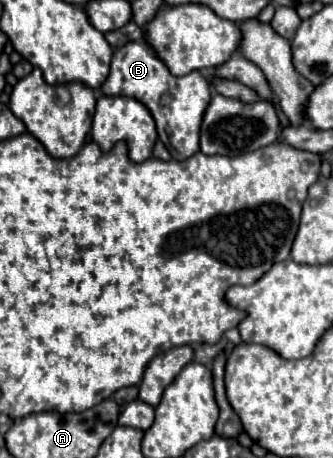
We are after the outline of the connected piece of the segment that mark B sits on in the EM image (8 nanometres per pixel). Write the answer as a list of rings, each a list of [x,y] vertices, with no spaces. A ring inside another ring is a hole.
[[[133,41],[115,49],[111,73],[101,85],[101,93],[111,97],[127,95],[145,103],[155,117],[159,137],[167,143],[169,149],[175,149],[179,153],[179,161],[185,161],[199,151],[199,129],[203,113],[211,101],[209,83],[199,71],[175,77],[169,73],[167,65],[157,57],[147,41]]]

